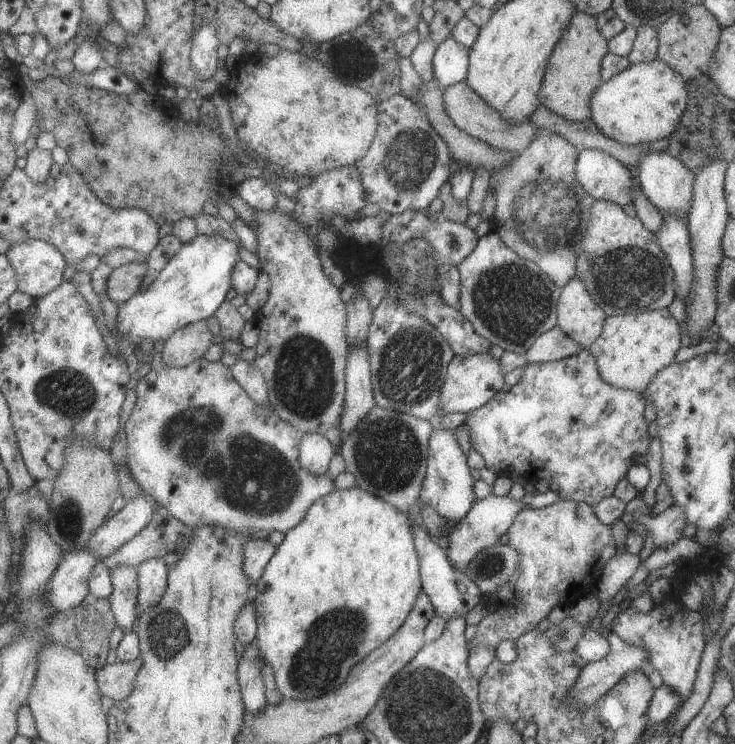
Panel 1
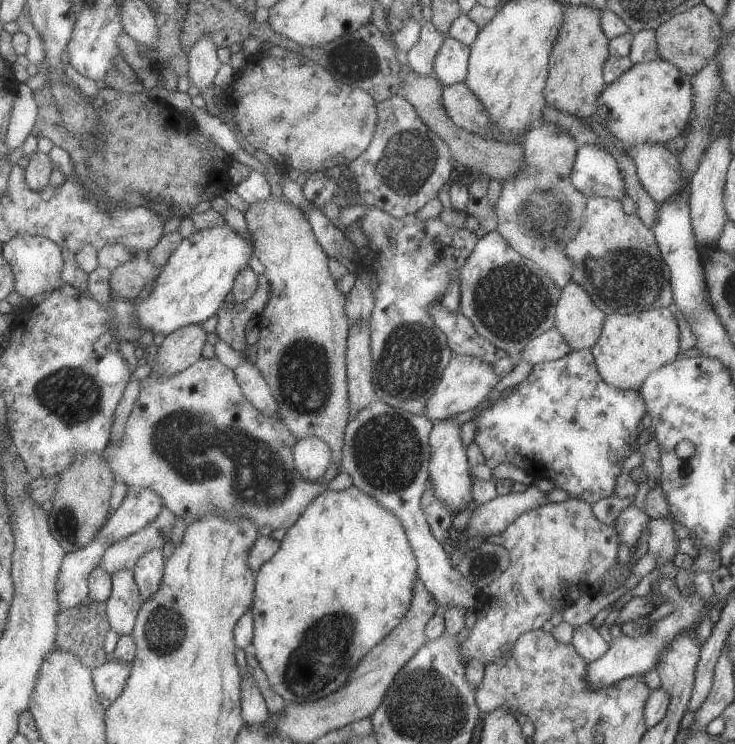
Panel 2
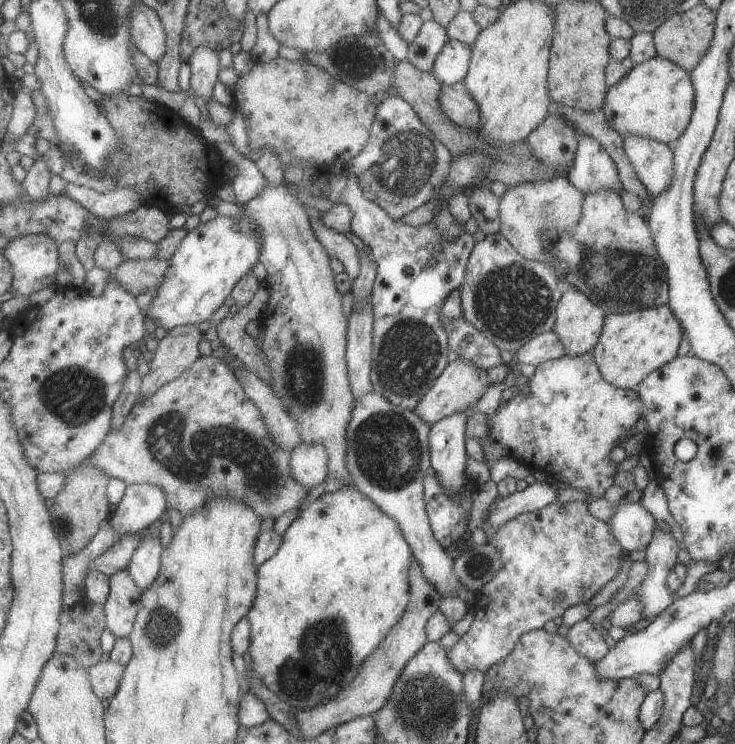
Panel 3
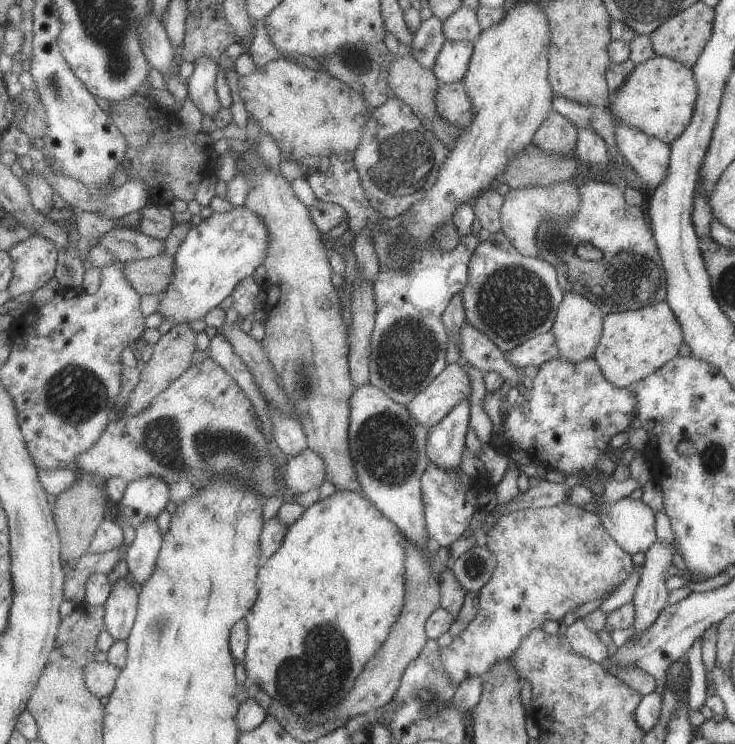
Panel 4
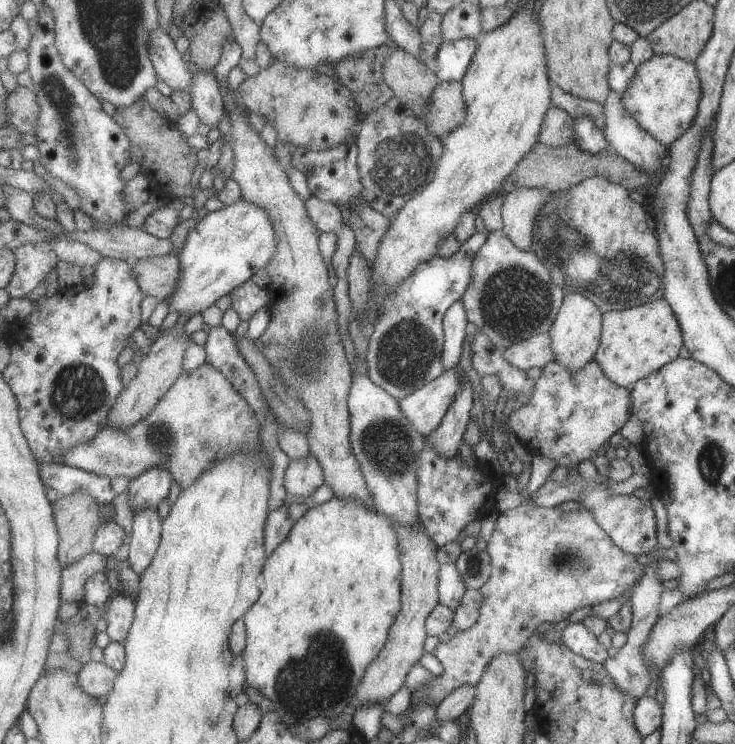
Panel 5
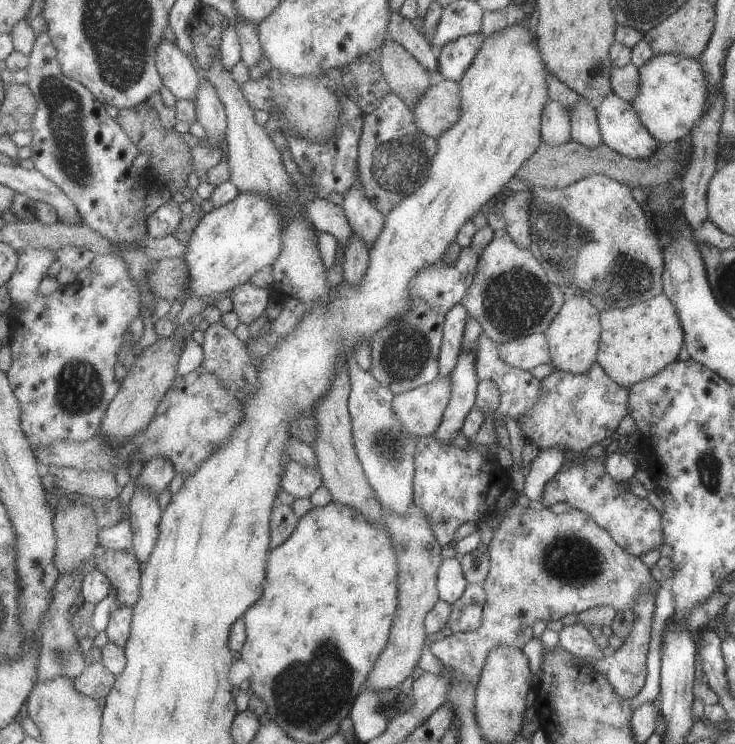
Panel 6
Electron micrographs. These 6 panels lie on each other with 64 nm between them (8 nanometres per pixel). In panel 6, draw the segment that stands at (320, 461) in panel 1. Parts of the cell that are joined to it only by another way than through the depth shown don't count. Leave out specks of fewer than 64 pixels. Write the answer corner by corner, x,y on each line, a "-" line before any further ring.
291,460
282,478
282,488
296,498
311,498
324,484
324,476
317,467
308,467

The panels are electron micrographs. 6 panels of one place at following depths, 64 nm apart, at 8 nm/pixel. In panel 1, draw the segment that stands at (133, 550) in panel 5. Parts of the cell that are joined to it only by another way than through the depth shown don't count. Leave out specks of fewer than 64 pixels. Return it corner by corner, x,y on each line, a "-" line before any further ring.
151,558
145,560
138,569
140,596
139,616
147,612
149,608
157,606
163,596
167,594
167,584
169,584
169,566
165,564
163,558

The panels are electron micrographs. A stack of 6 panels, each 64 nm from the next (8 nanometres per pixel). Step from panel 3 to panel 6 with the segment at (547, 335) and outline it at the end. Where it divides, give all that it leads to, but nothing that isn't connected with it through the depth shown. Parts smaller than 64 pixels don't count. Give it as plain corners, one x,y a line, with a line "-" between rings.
533,333
497,345
499,358
511,366
524,371
538,364
549,364
550,352
544,333

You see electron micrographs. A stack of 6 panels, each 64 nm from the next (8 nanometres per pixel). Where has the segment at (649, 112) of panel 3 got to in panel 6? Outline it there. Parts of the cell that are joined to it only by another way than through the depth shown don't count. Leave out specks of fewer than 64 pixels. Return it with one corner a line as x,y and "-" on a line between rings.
663,53
638,68
638,91
630,102
639,122
661,144
689,136
707,106
708,84
697,59

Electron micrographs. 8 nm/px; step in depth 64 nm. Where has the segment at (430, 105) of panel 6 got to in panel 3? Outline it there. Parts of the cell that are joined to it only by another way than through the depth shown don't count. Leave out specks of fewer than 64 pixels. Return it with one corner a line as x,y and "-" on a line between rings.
463,81
442,86
439,101
445,116
457,126
474,131
480,126
479,108
468,88
465,88

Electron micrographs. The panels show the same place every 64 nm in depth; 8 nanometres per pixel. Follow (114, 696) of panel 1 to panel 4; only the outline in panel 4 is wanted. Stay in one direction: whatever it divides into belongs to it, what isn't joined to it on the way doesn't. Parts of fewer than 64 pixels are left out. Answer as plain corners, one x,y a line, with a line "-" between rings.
108,660
103,663
93,661
83,669
86,685
95,696
105,698
105,696
110,697
113,694
122,669

